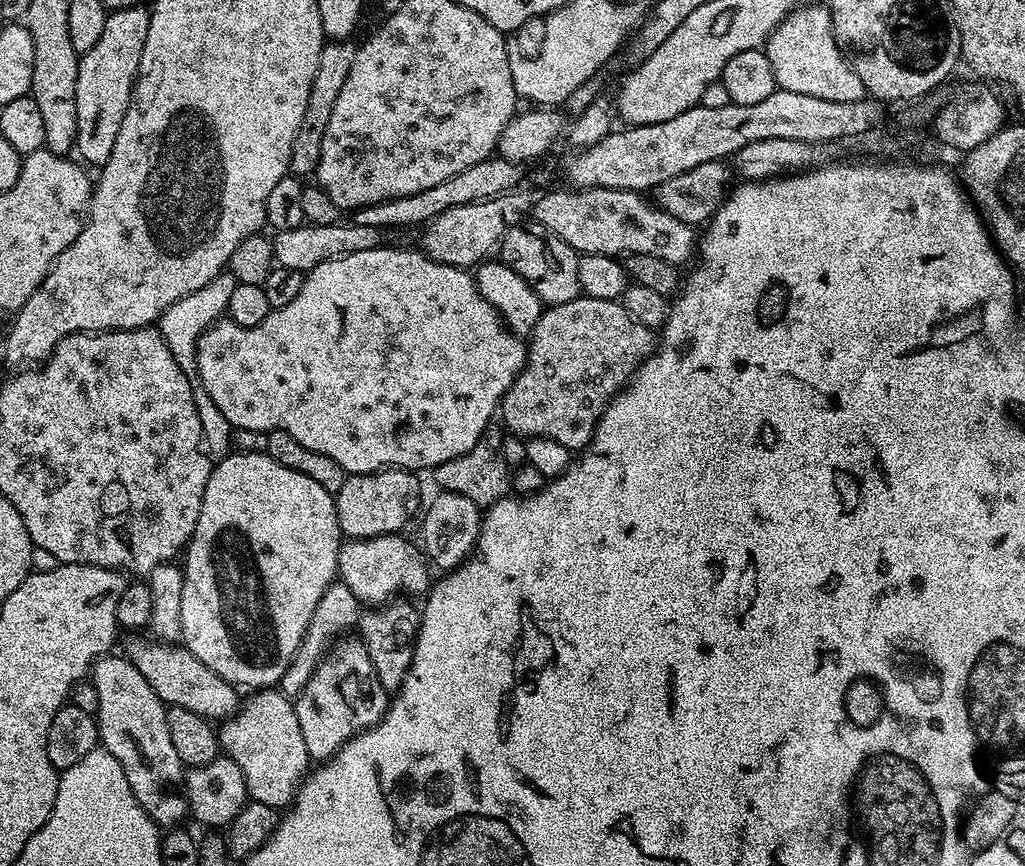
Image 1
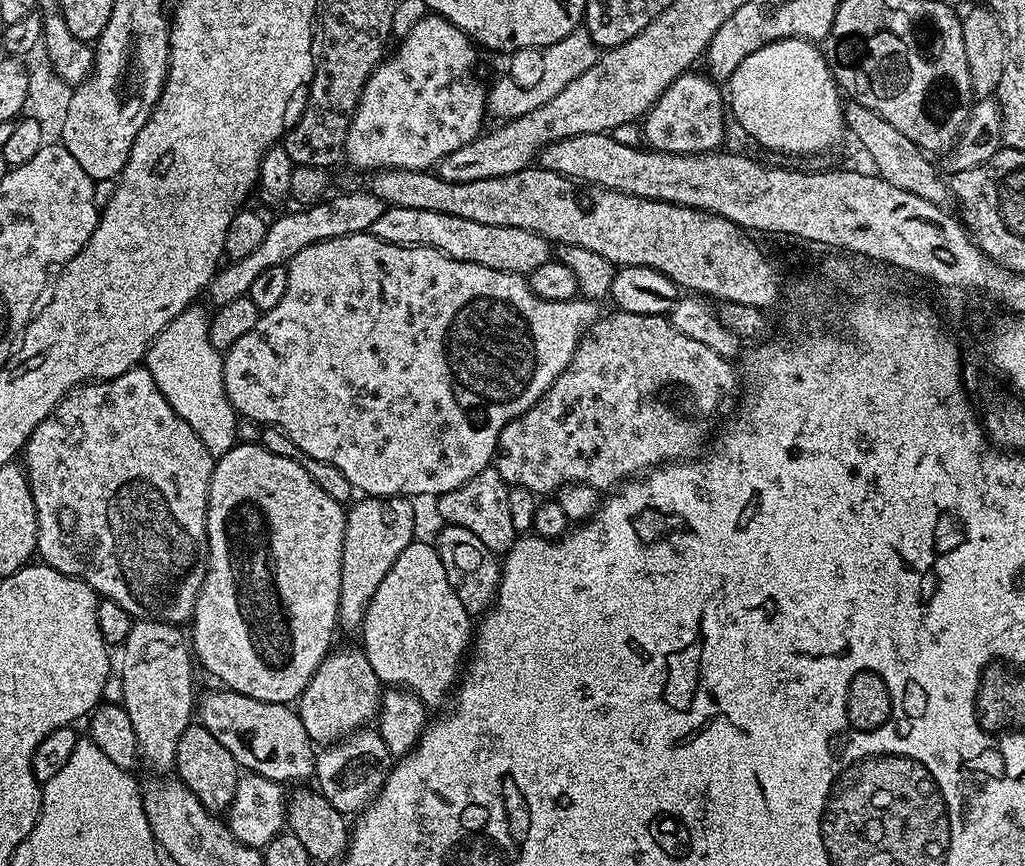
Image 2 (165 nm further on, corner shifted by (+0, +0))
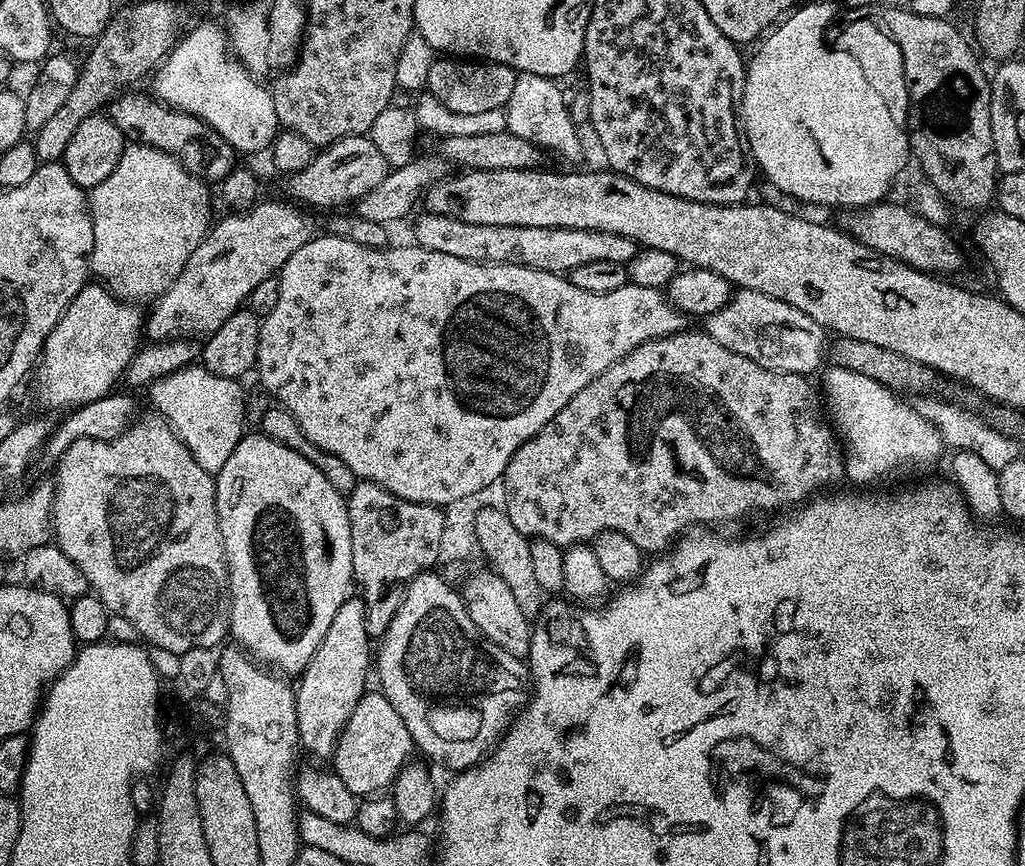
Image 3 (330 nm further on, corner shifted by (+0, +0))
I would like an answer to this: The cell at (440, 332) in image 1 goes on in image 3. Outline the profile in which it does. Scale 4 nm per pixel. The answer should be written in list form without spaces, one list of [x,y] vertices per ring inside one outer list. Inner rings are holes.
[[[331,234],[323,235],[313,235],[312,239],[305,242],[301,248],[294,250],[294,254],[290,254],[290,258],[286,261],[284,267],[280,269],[278,273],[280,282],[278,302],[275,304],[274,310],[270,310],[270,314],[263,316],[260,322],[260,337],[258,338],[258,352],[254,372],[255,375],[260,375],[259,387],[267,392],[269,397],[276,399],[277,396],[280,399],[277,401],[283,408],[290,410],[290,414],[294,414],[298,426],[302,426],[302,434],[306,434],[306,438],[310,438],[310,442],[314,442],[314,446],[322,446],[322,450],[342,458],[342,462],[346,462],[346,466],[350,466],[350,470],[354,470],[354,474],[360,480],[374,482],[386,490],[390,490],[390,494],[410,502],[445,506],[450,502],[457,501],[458,498],[468,497],[469,494],[485,489],[485,485],[489,485],[495,479],[503,477],[510,458],[514,456],[514,450],[518,450],[518,446],[522,446],[522,442],[526,442],[534,434],[538,434],[538,430],[542,430],[542,426],[546,426],[546,422],[550,422],[550,418],[554,418],[554,414],[558,414],[558,410],[562,410],[562,406],[566,406],[566,402],[570,402],[570,398],[574,398],[574,394],[578,394],[578,390],[590,386],[590,382],[594,382],[594,378],[598,378],[610,366],[614,366],[614,362],[618,362],[626,354],[630,354],[635,348],[642,346],[642,342],[669,336],[675,332],[682,332],[686,328],[684,313],[676,305],[669,302],[667,295],[658,288],[647,288],[646,286],[638,286],[627,282],[620,289],[610,290],[609,293],[590,293],[588,290],[582,290],[578,286],[574,286],[567,275],[559,272],[547,272],[546,270],[527,268],[517,264],[479,264],[478,262],[470,262],[466,258],[454,258],[454,254],[438,254],[434,250],[426,250],[415,246],[409,246],[409,248],[392,248],[393,246],[371,248],[370,246],[362,246],[358,242],[350,242],[346,238],[338,238]]]

